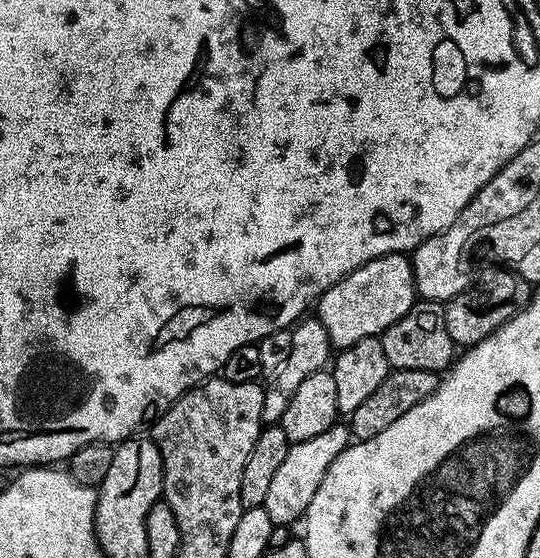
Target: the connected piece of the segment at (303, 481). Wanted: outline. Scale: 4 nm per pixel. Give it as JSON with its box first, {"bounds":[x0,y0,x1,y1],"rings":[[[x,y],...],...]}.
{"bounds":[262,421,353,525],"rings":[[[336,421],[325,433],[317,433],[317,437],[309,437],[309,441],[292,443],[289,453],[285,453],[285,461],[277,469],[277,474],[269,484],[269,494],[262,507],[275,523],[295,525],[302,520],[309,509],[309,501],[313,501],[313,493],[317,493],[317,485],[325,477],[329,465],[353,442],[350,426]]]}

